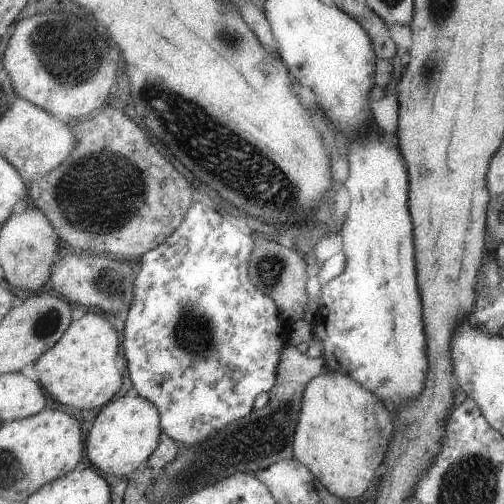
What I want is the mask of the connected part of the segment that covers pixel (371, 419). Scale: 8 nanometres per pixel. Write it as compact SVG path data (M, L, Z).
M332 371L317 376L307 386L302 402L302 414L294 439L296 459L306 465L329 492L339 499L353 500L361 494L365 495L371 480L377 476L379 466L384 464L385 450L388 450L395 428L393 416L385 402L353 377Z

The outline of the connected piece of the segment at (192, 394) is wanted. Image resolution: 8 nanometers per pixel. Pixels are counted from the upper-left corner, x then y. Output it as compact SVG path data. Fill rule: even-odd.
M196 203L187 214L186 220L161 245L147 252L141 258L141 270L134 281L133 302L125 321L124 348L128 359L128 372L132 386L138 395L153 402L162 413L162 430L183 449L201 445L230 423L249 416L257 398L269 393L278 382L278 367L282 362L284 349L289 344L289 322L282 318L277 300L260 292L250 276L250 256L254 252L255 236L251 229L243 228L228 216L221 216L215 208Z

